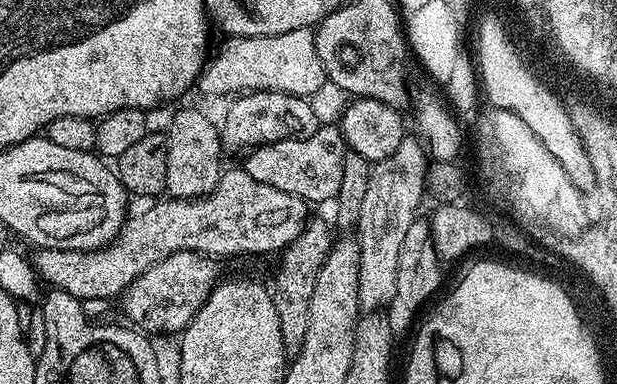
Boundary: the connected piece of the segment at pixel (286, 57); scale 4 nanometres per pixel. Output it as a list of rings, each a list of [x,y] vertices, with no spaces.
[[[314,29],[281,32],[277,36],[228,37],[223,41],[227,42],[221,43],[219,51],[208,57],[206,66],[199,73],[197,90],[211,98],[223,98],[226,94],[238,96],[252,90],[312,96],[327,82],[321,56],[317,56]]]

